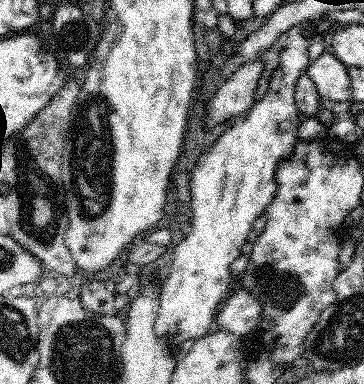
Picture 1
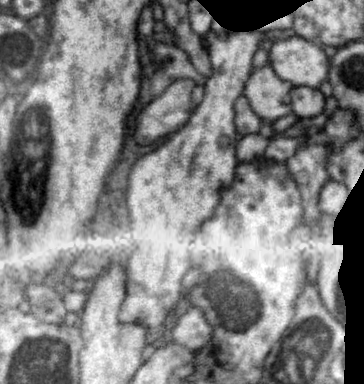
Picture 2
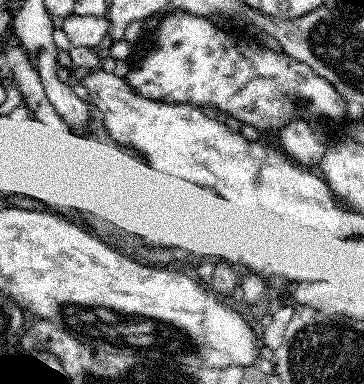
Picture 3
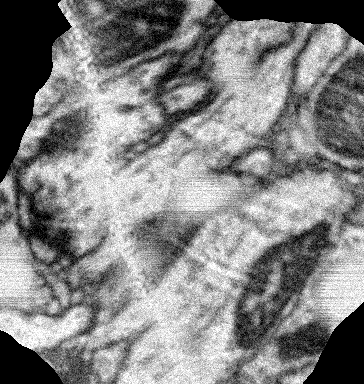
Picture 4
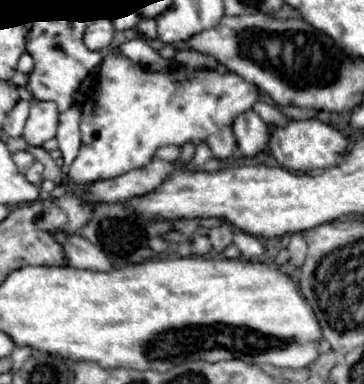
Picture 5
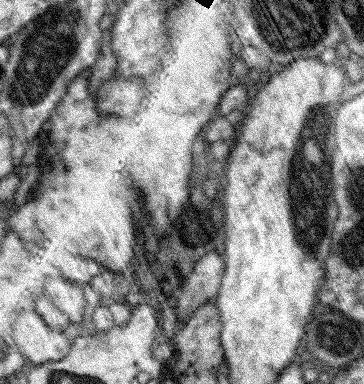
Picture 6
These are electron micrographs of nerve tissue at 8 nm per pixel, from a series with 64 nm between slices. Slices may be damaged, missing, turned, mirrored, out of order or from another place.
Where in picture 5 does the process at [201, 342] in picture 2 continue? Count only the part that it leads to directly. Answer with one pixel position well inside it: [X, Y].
[251, 136]

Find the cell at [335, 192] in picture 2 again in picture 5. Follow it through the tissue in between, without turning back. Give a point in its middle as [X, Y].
[99, 35]

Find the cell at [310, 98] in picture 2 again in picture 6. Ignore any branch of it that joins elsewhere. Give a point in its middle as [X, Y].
[53, 317]

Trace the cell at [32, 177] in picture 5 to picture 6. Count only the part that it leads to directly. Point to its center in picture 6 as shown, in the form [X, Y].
[121, 316]

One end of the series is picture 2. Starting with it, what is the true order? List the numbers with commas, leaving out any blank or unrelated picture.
2, 1, 3, 4, 6, 5

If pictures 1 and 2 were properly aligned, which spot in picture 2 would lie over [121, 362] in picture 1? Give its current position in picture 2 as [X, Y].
[80, 373]

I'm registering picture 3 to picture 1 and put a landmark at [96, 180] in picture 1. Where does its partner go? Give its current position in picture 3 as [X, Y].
[132, 326]

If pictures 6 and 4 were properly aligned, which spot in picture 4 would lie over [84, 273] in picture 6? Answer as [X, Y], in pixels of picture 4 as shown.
[49, 257]

